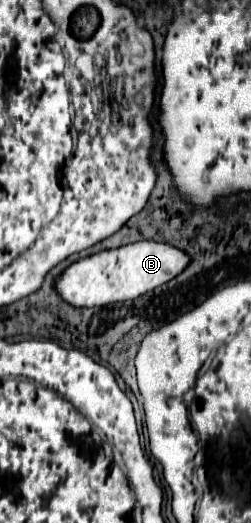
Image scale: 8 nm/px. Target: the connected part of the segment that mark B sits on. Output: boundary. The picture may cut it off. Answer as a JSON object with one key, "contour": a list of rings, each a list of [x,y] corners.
{"contour":[[[138,241],[120,249],[100,251],[92,257],[72,263],[56,281],[56,291],[64,301],[74,307],[94,307],[116,301],[128,301],[178,277],[190,261],[192,257],[178,247],[156,241]]]}

